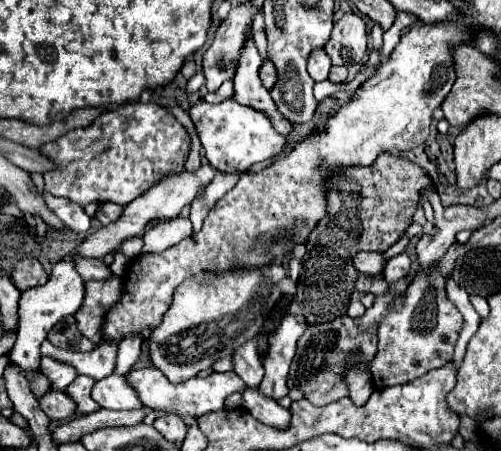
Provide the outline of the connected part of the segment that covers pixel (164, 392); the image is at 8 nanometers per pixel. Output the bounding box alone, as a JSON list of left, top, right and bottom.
[127,368,245,418]

